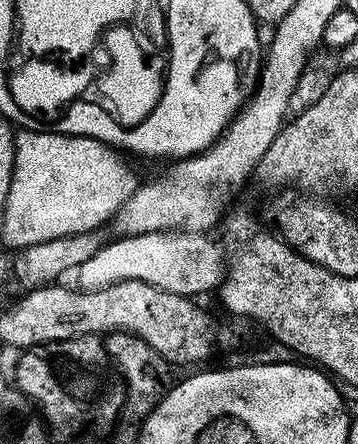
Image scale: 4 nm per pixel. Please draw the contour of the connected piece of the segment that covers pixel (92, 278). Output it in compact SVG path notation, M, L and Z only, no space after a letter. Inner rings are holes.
M154 232L144 236L118 238L112 244L105 243L93 255L87 257L77 269L79 289L103 288L125 280L143 280L160 290L175 292L181 296L197 297L197 292L214 289L224 276L224 252L202 234L167 234Z

